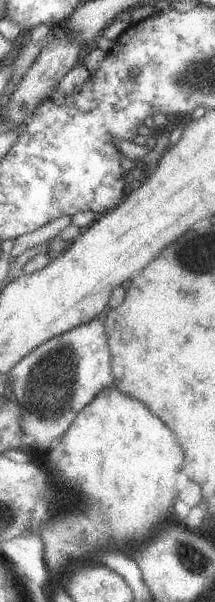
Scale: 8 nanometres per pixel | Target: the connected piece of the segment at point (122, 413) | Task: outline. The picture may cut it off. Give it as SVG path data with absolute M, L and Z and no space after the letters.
M102 388L90 404L86 404L73 418L67 430L58 440L52 440L44 452L43 466L46 472L78 496L80 506L72 512L62 512L50 522L42 522L36 532L44 544L44 560L50 572L60 570L68 560L80 558L90 548L96 546L120 546L130 540L140 540L152 532L154 526L168 520L172 521L174 498L174 478L180 468L182 452L168 428L152 416L146 406L138 400L128 398L116 388Z

